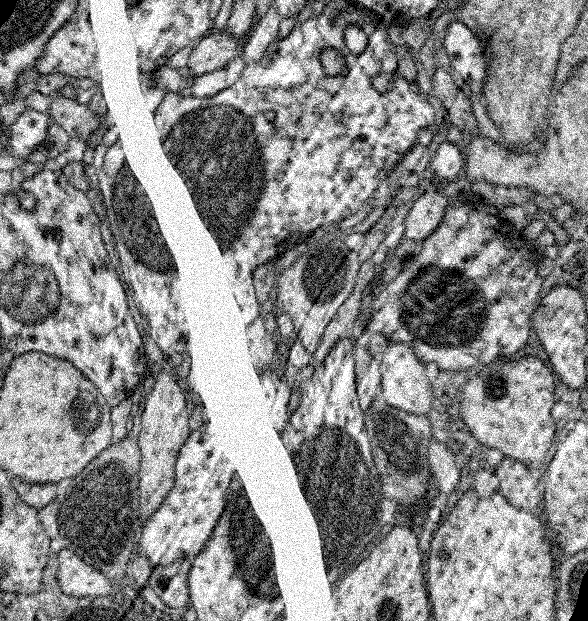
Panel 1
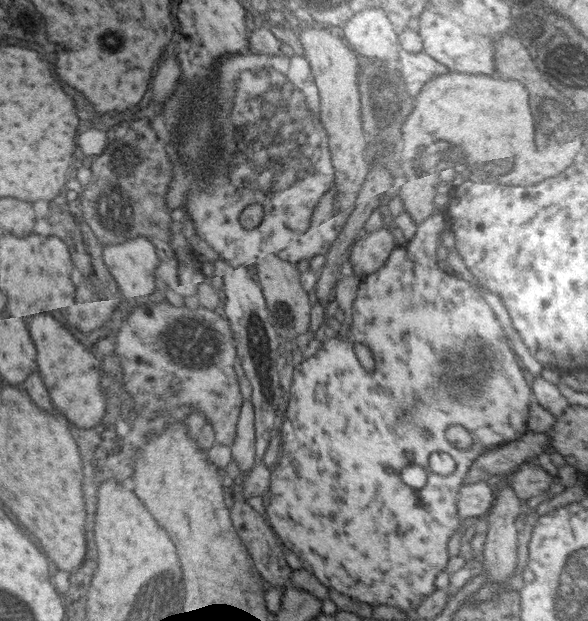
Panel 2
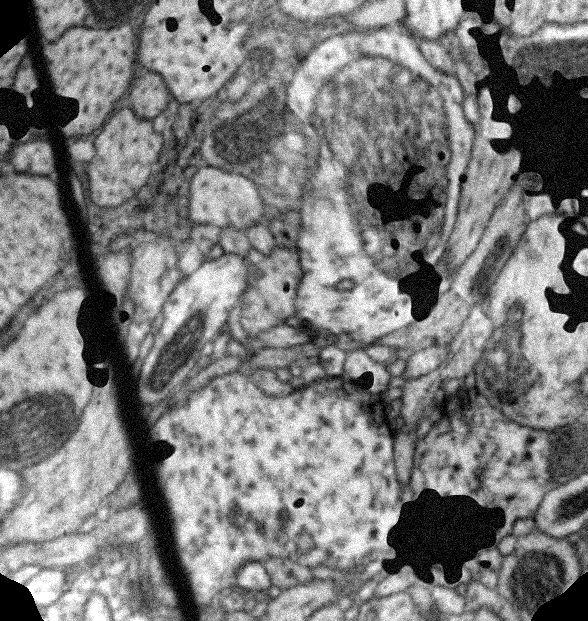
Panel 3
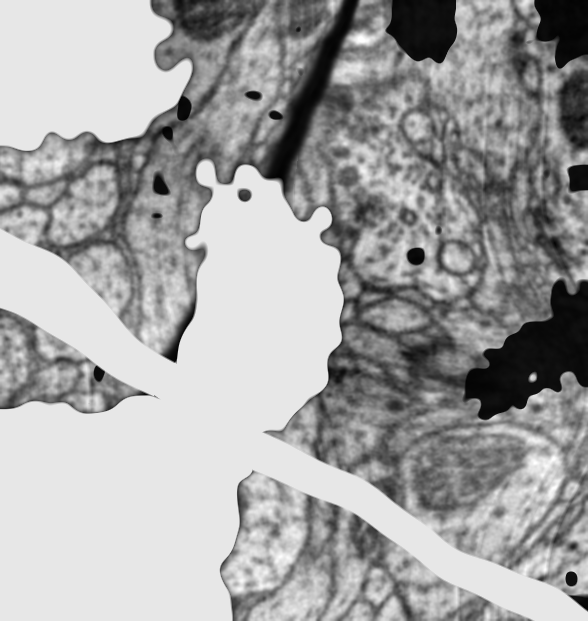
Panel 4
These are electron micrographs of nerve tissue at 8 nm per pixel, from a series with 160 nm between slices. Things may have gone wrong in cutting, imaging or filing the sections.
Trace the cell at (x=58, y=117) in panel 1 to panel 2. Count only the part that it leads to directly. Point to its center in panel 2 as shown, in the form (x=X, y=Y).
(x=502, y=461)

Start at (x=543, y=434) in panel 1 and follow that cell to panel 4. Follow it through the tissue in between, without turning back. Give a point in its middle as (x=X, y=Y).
(x=98, y=281)

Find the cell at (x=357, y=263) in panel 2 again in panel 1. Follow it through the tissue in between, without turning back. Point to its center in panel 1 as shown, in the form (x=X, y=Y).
(x=255, y=349)

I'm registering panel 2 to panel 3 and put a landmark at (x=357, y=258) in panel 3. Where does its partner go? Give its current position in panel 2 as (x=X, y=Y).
(x=234, y=209)

